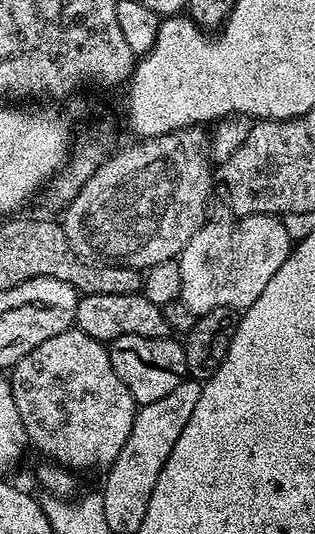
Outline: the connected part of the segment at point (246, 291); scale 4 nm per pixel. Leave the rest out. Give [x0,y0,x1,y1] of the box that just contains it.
[176,214,292,315]

